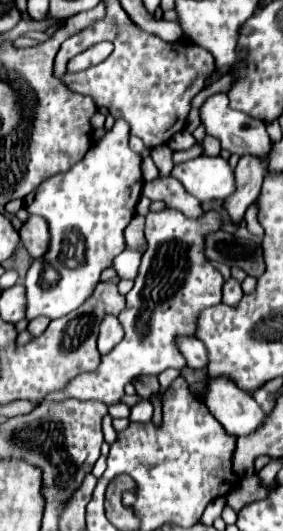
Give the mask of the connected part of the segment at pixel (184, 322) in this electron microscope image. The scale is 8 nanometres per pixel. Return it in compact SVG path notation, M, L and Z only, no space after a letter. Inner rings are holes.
M162 209L146 215L144 235L148 249L142 257L140 275L132 291L126 295L126 307L120 313L120 323L126 331L124 339L106 355L102 355L96 371L74 377L64 389L48 393L42 401L102 401L118 403L124 395L124 385L136 375L160 375L164 369L186 367L184 357L174 345L176 335L194 335L200 309L222 301L224 277L204 257L204 235L220 227L218 213L206 213L192 221L176 209Z

